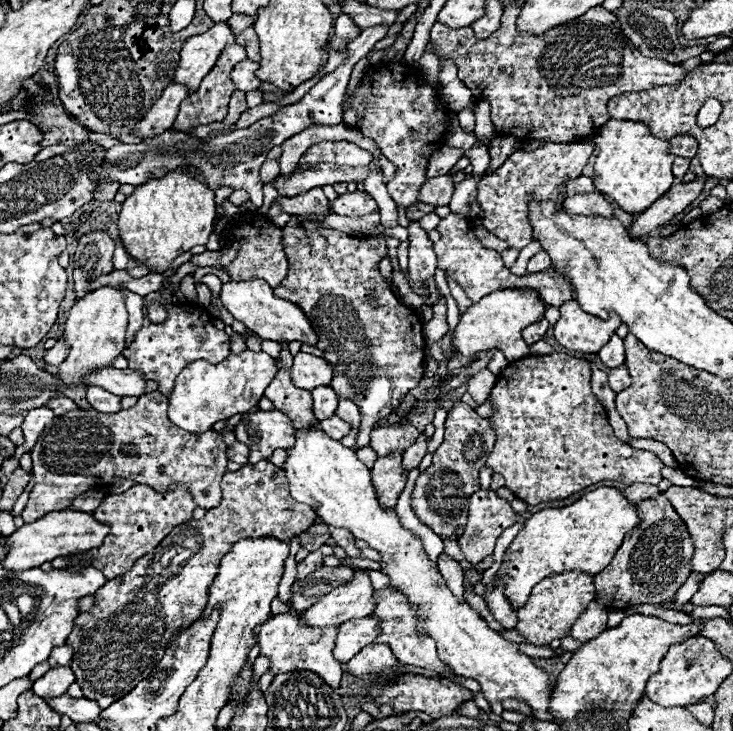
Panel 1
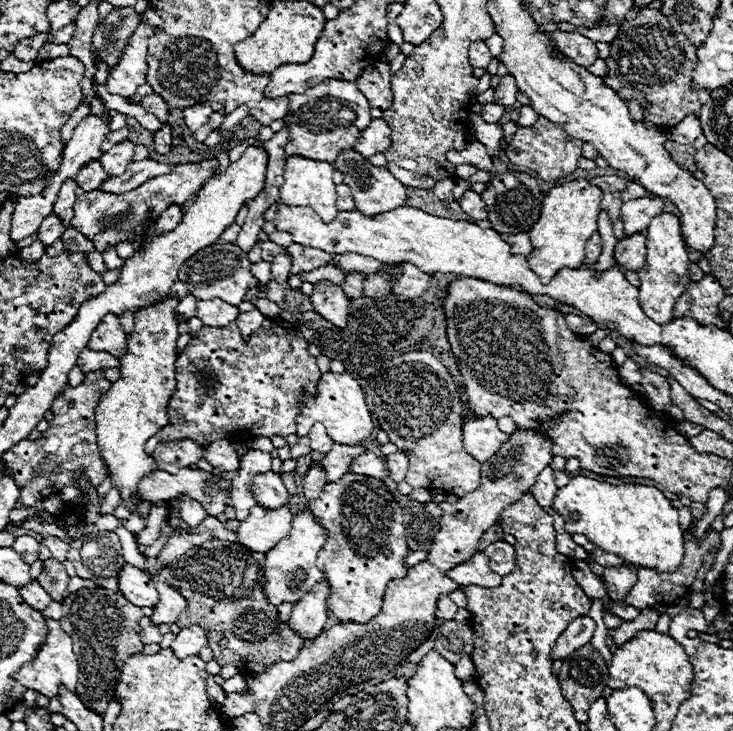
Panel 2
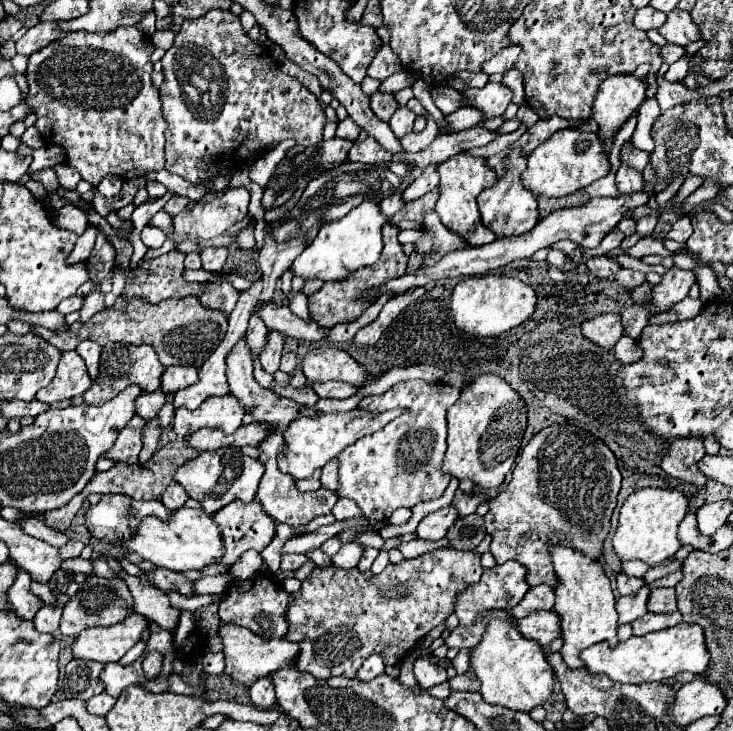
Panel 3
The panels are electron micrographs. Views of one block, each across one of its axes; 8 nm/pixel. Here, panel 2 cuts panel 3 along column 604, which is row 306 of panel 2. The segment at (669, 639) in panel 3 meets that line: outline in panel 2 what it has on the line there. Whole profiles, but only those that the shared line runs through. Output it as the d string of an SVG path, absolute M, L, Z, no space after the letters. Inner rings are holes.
M658 214L652 218L650 226L646 228L646 240L648 240L648 252L646 252L646 264L636 274L640 278L640 304L644 312L660 322L668 324L674 314L674 304L682 296L684 288L688 286L688 252L684 246L684 240L680 236L680 220L674 214Z

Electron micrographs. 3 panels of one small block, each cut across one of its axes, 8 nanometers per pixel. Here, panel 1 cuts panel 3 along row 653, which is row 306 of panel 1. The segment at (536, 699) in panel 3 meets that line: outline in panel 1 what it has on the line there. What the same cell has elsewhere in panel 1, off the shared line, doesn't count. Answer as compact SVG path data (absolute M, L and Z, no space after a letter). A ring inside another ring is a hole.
M514 288L514 290L498 290L484 296L480 302L472 304L462 316L454 330L452 346L458 354L470 358L472 354L484 352L488 348L500 348L506 360L518 360L518 356L528 356L530 346L522 340L522 330L544 318L544 302L538 292L530 288Z

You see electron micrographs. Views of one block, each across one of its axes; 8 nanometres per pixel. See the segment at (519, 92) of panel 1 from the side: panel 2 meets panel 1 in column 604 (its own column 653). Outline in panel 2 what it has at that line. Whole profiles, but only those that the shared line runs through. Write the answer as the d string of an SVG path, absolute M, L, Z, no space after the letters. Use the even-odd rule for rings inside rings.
M646 8L634 20L628 20L620 26L616 38L610 42L610 58L608 76L604 82L618 92L624 100L636 100L638 104L650 102L650 110L642 110L644 118L658 124L672 128L688 114L700 114L700 100L696 90L690 88L692 84L692 70L696 64L696 50L686 40L684 34L674 32L668 28L670 24L662 16L660 10Z

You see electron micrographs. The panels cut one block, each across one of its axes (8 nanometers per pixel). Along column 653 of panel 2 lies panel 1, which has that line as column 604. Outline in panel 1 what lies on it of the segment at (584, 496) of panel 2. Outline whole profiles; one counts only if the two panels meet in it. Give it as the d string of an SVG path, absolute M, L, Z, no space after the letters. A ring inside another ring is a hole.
M602 486L570 506L564 508L546 508L532 514L526 520L524 530L514 538L504 554L502 576L504 594L514 606L514 610L526 604L530 590L546 576L554 572L568 572L568 570L584 570L588 574L602 572L616 550L620 548L624 536L640 524L640 514L636 504L630 504L628 498L618 488Z

